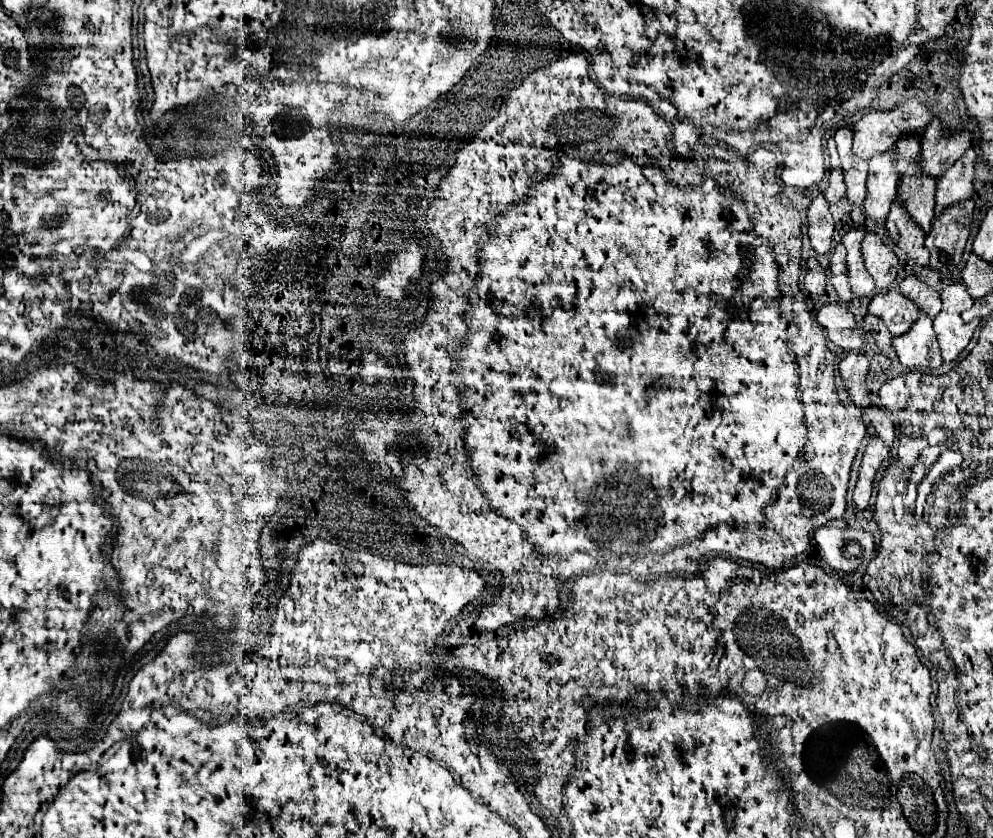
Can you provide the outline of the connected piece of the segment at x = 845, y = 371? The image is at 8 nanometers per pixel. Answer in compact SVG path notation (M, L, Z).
M848 352L846 358L840 362L840 374L846 382L850 398L856 404L868 404L868 394L866 394L868 368L870 362L862 352Z

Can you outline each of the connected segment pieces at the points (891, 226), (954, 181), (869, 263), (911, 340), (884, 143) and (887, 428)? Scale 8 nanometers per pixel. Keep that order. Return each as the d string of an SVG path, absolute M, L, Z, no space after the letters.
M900 196L894 198L892 206L890 206L890 214L886 218L886 232L890 238L894 238L894 242L910 256L914 258L918 264L928 266L930 254L926 248L926 234L920 230L920 226L916 226L908 214L904 214L904 210L900 210Z
M970 148L964 156L944 172L936 186L936 214L946 206L972 198L974 194L974 170L976 170L976 150Z
M868 232L862 240L862 256L868 272L876 280L876 290L886 290L898 274L898 256L884 244L876 232Z
M918 318L912 328L892 340L900 364L908 368L938 368L942 364L940 344L932 328L932 318Z
M898 104L892 110L872 110L864 114L854 126L854 154L864 160L888 150L902 134L908 130L922 130L928 122L926 118L904 118L904 104Z
M864 406L864 416L876 428L876 436L880 436L888 446L892 446L894 436L896 436L894 434L896 426L894 426L890 414L884 408L878 408L878 406Z

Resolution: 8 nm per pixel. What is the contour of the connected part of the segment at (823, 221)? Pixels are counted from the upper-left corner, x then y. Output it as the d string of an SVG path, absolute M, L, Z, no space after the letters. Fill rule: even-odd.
M818 194L808 208L808 234L812 248L818 254L826 254L830 250L834 228L836 224L830 214L830 204L824 198L824 194Z

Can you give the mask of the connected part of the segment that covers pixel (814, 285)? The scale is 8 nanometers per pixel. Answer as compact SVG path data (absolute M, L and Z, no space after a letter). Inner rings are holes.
M808 258L808 270L806 270L804 286L806 286L806 290L812 296L824 294L824 288L826 288L826 270L820 266L820 262L816 258Z

